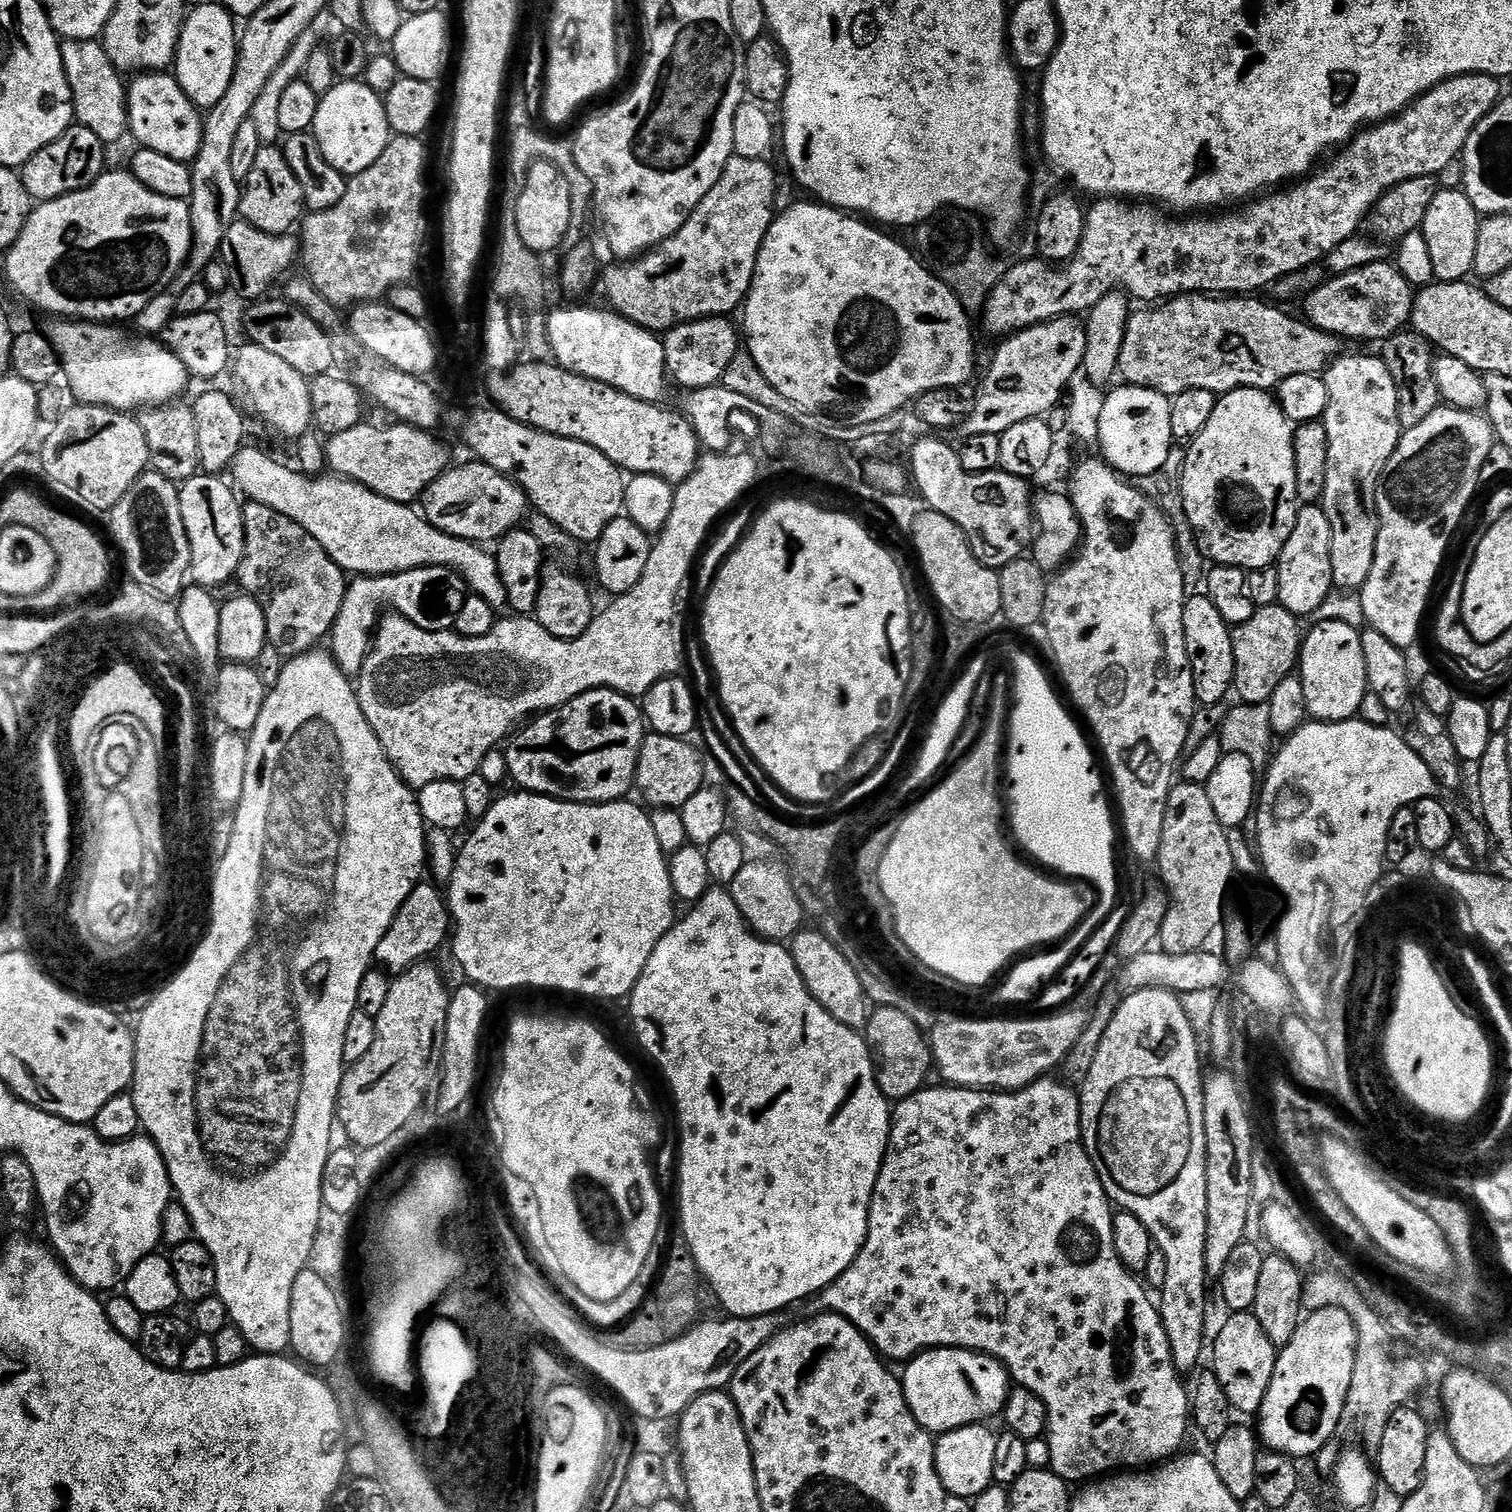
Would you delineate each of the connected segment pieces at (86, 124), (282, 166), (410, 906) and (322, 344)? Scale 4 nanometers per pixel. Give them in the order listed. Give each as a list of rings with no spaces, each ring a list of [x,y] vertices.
[[[64,40],[61,43],[62,66],[72,91],[72,110],[79,127],[94,130],[105,146],[112,146],[129,131],[126,80],[106,54],[103,43],[94,40]]]
[[[264,144],[256,155],[254,170],[250,170],[250,174],[242,181],[239,219],[264,232],[273,232],[275,236],[287,236],[295,224],[297,227],[303,221],[305,215],[302,185],[298,178],[294,178],[294,170],[290,170],[283,147]]]
[[[421,882],[410,894],[410,898],[402,902],[390,930],[386,930],[382,942],[378,942],[375,963],[388,974],[405,972],[410,966],[432,958],[443,944],[445,947],[449,936],[450,917],[445,893],[441,889],[439,892],[432,884]]]
[[[284,298],[278,300],[261,299],[259,302],[252,302],[247,305],[244,312],[244,328],[248,331],[247,339],[253,344],[262,346],[262,350],[270,350],[270,354],[278,354],[278,358],[283,358],[298,374],[306,377],[327,376],[333,371],[332,363],[336,360],[336,352],[332,349],[334,340],[327,332],[315,324],[314,321],[304,312],[303,309],[287,302]]]

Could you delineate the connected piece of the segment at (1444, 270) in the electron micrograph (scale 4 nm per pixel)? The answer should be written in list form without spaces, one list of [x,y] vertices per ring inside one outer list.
[[[1463,190],[1439,191],[1426,210],[1422,231],[1434,262],[1434,274],[1440,282],[1460,282],[1473,275],[1474,249],[1478,246],[1481,215]]]

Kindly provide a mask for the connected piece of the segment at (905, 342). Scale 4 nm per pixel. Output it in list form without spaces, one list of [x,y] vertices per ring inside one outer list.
[[[795,202],[773,219],[770,230],[762,242],[762,250],[758,254],[752,285],[742,305],[742,313],[744,312],[742,332],[746,337],[746,351],[752,356],[758,370],[765,375],[770,385],[774,386],[783,397],[790,398],[791,402],[802,406],[806,411],[832,410],[839,400],[849,400],[850,403],[860,407],[859,419],[866,422],[884,418],[899,408],[907,408],[919,396],[930,390],[963,389],[965,387],[963,384],[976,372],[976,344],[972,341],[973,321],[962,303],[951,292],[950,286],[943,284],[932,269],[925,267],[924,261],[911,247],[903,248],[898,241],[891,240],[887,236],[889,235],[887,231],[841,209],[830,208],[819,202],[808,203],[812,204]]]

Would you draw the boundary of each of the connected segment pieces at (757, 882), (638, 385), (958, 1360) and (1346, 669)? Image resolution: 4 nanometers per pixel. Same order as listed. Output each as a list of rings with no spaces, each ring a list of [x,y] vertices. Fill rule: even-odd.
[[[749,859],[738,878],[734,878],[730,891],[742,918],[757,936],[773,942],[788,942],[805,927],[806,917],[796,897],[791,875],[772,863],[776,862]]]
[[[562,306],[547,315],[548,334],[555,363],[580,377],[614,386],[630,397],[661,405],[668,383],[663,339],[648,328],[630,322],[611,309]]]
[[[929,1348],[907,1361],[905,1372],[902,1372],[904,1397],[909,1410],[922,1427],[933,1434],[943,1434],[961,1428],[967,1424],[978,1424],[991,1421],[991,1416],[999,1417],[1008,1401],[1010,1377],[1008,1369],[992,1356],[982,1352],[970,1352],[966,1348]]]
[[[1338,620],[1312,624],[1309,629],[1309,632],[1307,629],[1300,645],[1300,659],[1298,661],[1298,675],[1306,694],[1308,716],[1313,721],[1330,724],[1351,720],[1359,713],[1362,698],[1369,691],[1368,679],[1366,678],[1366,658],[1362,658],[1360,632]]]

